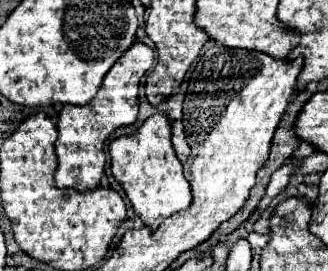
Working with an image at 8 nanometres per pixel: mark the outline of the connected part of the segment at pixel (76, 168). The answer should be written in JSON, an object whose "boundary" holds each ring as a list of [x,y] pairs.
{"boundary":[[[134,41],[130,49],[126,49],[112,65],[112,69],[104,75],[104,81],[96,93],[96,97],[88,105],[64,105],[58,115],[58,141],[56,141],[56,157],[58,157],[58,171],[56,171],[56,187],[72,187],[78,191],[94,189],[100,185],[100,177],[104,173],[106,155],[104,143],[108,141],[110,133],[118,127],[130,125],[136,121],[138,115],[138,87],[140,79],[154,67],[156,53],[146,43]]]}

